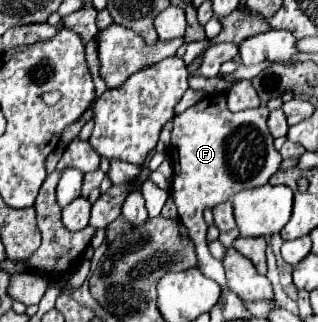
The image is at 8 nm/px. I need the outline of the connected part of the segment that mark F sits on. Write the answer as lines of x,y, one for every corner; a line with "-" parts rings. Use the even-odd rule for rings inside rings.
207,95
185,113
175,115
171,129
171,165
173,165
173,185
171,193
179,209
179,219
187,227
189,237
195,243
199,269
205,277
211,277
221,285
221,292
227,289
227,279
219,259
213,259
207,249
207,223
203,219
205,207
215,207
229,201
235,193
259,187
269,181
269,177
279,169
281,155
273,147
273,137
267,129
269,109
265,105
257,109
247,109
231,113
227,109
225,95

